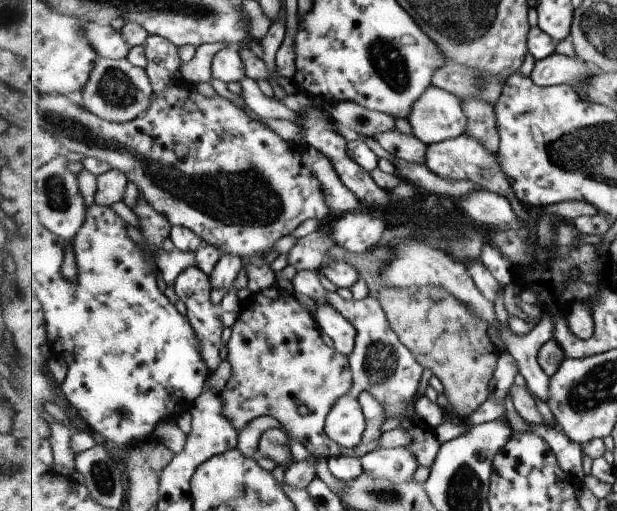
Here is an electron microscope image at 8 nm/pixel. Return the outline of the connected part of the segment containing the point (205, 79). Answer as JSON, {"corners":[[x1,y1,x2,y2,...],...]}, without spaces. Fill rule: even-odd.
{"corners":[[225,43,204,44,196,50,194,58,183,64,180,70,183,80,190,85,201,85,209,83,213,79,212,65,213,57,222,49,227,48]]}

